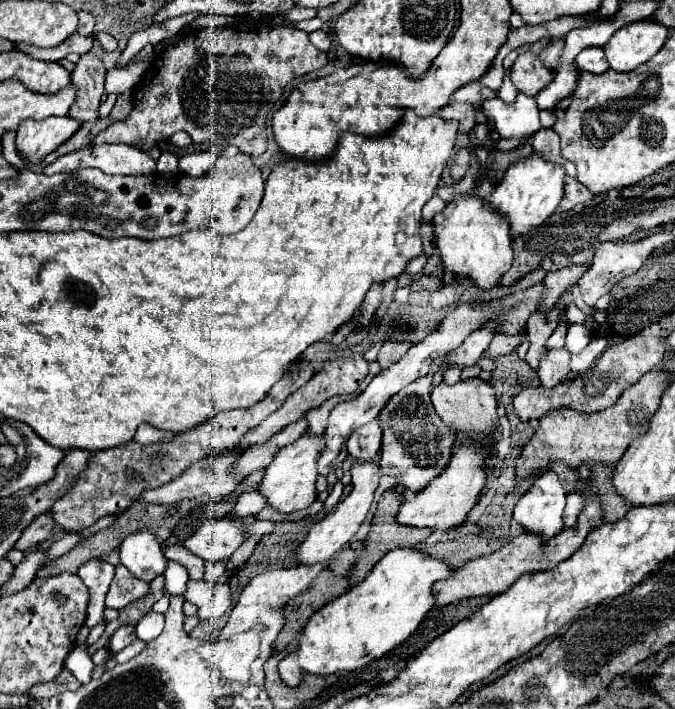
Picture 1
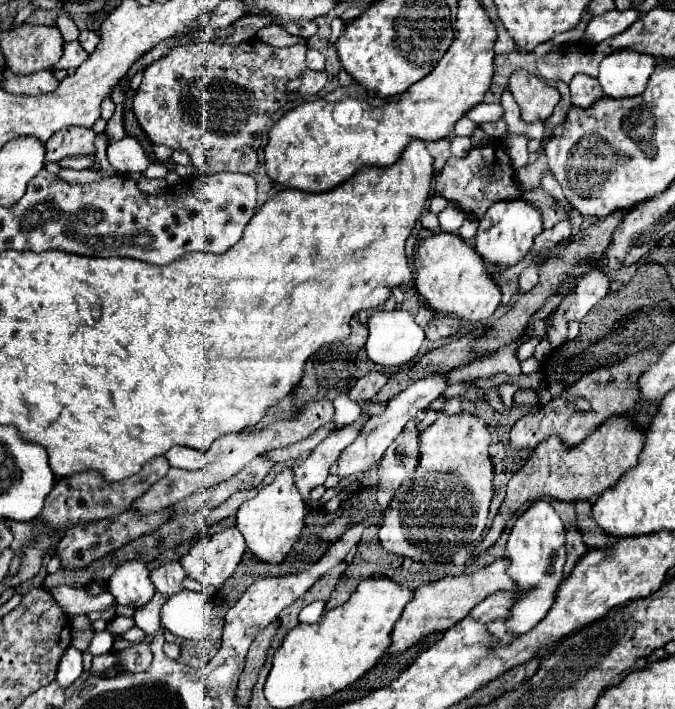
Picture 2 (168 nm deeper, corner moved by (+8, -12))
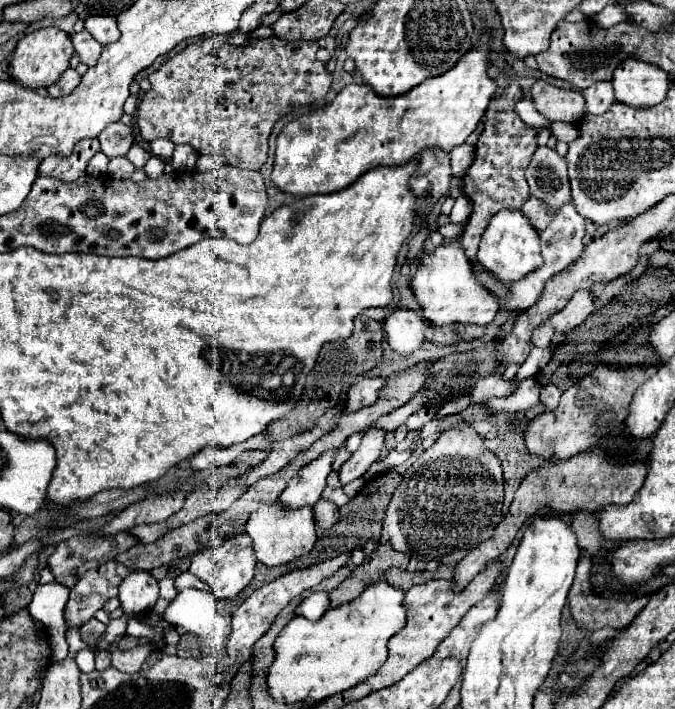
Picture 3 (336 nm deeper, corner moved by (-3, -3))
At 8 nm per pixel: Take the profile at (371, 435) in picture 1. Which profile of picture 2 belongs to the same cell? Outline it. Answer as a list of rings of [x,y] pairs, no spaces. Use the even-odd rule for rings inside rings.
[[[434,372],[432,376],[416,380],[406,390],[402,390],[398,396],[394,396],[388,402],[386,410],[382,414],[378,414],[378,416],[370,416],[368,422],[364,424],[360,436],[350,446],[344,448],[344,452],[338,458],[338,476],[346,478],[346,476],[354,476],[354,474],[364,474],[372,466],[376,466],[378,460],[384,456],[386,448],[392,444],[392,440],[402,432],[404,424],[410,418],[414,418],[420,408],[426,408],[430,402],[434,402],[446,388],[448,388],[448,374],[446,372]]]

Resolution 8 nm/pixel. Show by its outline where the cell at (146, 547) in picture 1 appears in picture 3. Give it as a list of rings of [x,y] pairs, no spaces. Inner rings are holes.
[[[133,571],[119,585],[121,609],[123,615],[127,615],[129,619],[149,613],[157,599],[159,599],[159,587],[157,587],[157,579],[151,577],[151,573]]]

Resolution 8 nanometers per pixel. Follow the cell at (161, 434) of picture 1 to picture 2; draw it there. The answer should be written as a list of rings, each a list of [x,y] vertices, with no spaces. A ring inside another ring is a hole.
[[[174,446],[164,454],[172,466],[176,468],[186,468],[186,470],[200,470],[206,466],[206,460],[202,456],[202,452],[194,450],[194,448],[187,448],[184,446]]]

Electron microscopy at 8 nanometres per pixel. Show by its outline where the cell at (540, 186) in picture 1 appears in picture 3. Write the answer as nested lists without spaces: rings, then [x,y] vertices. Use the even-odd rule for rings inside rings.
[[[503,209],[487,225],[487,229],[481,237],[477,259],[501,283],[511,285],[511,283],[523,279],[523,275],[529,275],[531,271],[535,271],[535,267],[539,269],[539,265],[543,265],[543,259],[539,253],[539,233],[529,225],[529,221],[523,217],[521,211]]]

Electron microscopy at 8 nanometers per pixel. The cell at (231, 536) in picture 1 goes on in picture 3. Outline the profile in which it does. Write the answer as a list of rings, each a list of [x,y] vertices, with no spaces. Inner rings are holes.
[[[239,533],[239,535],[227,537],[217,547],[207,547],[207,549],[199,551],[193,557],[189,571],[209,585],[209,589],[211,589],[211,593],[213,593],[213,597],[217,601],[235,599],[249,585],[249,581],[253,579],[253,571],[255,571],[255,555],[251,551],[249,535],[247,533]]]

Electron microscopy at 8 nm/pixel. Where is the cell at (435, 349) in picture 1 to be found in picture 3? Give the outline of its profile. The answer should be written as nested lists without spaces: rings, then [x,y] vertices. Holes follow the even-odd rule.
[[[327,451],[303,469],[289,481],[285,491],[279,495],[277,503],[285,509],[299,509],[305,505],[315,505],[321,497],[321,491],[325,489],[325,479],[331,473],[331,461],[335,457],[335,451]]]

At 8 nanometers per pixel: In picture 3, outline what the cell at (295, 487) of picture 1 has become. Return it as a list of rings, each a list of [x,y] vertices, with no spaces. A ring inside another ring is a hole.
[[[261,503],[259,509],[249,517],[247,535],[253,539],[253,551],[255,559],[267,567],[287,565],[293,559],[299,559],[307,555],[315,545],[315,523],[313,523],[313,509],[301,507],[299,511],[291,511],[291,515],[279,515],[275,511],[275,503]]]

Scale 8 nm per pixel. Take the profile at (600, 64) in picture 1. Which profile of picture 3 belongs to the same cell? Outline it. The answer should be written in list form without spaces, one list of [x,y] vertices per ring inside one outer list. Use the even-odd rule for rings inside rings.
[[[609,81],[607,83],[595,83],[587,89],[583,89],[583,97],[585,97],[587,113],[591,113],[591,115],[601,115],[615,103]]]

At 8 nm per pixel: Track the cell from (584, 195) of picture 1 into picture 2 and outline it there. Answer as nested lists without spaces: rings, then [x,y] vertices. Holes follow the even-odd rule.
[[[536,188],[536,190],[528,190],[522,194],[524,200],[528,202],[534,202],[540,210],[542,210],[542,216],[544,216],[544,228],[552,228],[556,226],[560,220],[568,218],[568,210],[556,202],[552,196],[548,196],[548,192],[544,192],[542,188]]]

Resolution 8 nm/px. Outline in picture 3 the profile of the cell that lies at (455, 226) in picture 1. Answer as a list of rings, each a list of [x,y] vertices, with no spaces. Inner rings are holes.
[[[447,241],[433,253],[423,255],[409,287],[413,289],[413,295],[421,307],[421,317],[435,327],[449,323],[489,325],[495,313],[499,311],[499,301],[491,297],[491,293],[485,287],[479,285],[475,273],[471,271],[469,259],[459,247],[459,241]]]

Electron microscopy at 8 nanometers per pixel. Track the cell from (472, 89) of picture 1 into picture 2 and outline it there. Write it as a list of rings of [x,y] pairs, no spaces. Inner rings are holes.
[[[480,102],[480,104],[476,104],[474,108],[470,108],[466,112],[466,118],[470,118],[476,124],[484,124],[484,122],[494,122],[494,120],[502,118],[502,114],[504,114],[504,110],[502,110],[500,104]]]

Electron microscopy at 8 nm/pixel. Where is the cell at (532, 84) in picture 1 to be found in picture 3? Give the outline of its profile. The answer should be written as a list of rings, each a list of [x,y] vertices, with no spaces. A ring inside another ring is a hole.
[[[543,79],[531,87],[535,109],[551,121],[579,123],[585,117],[585,99],[579,91],[547,85]]]

